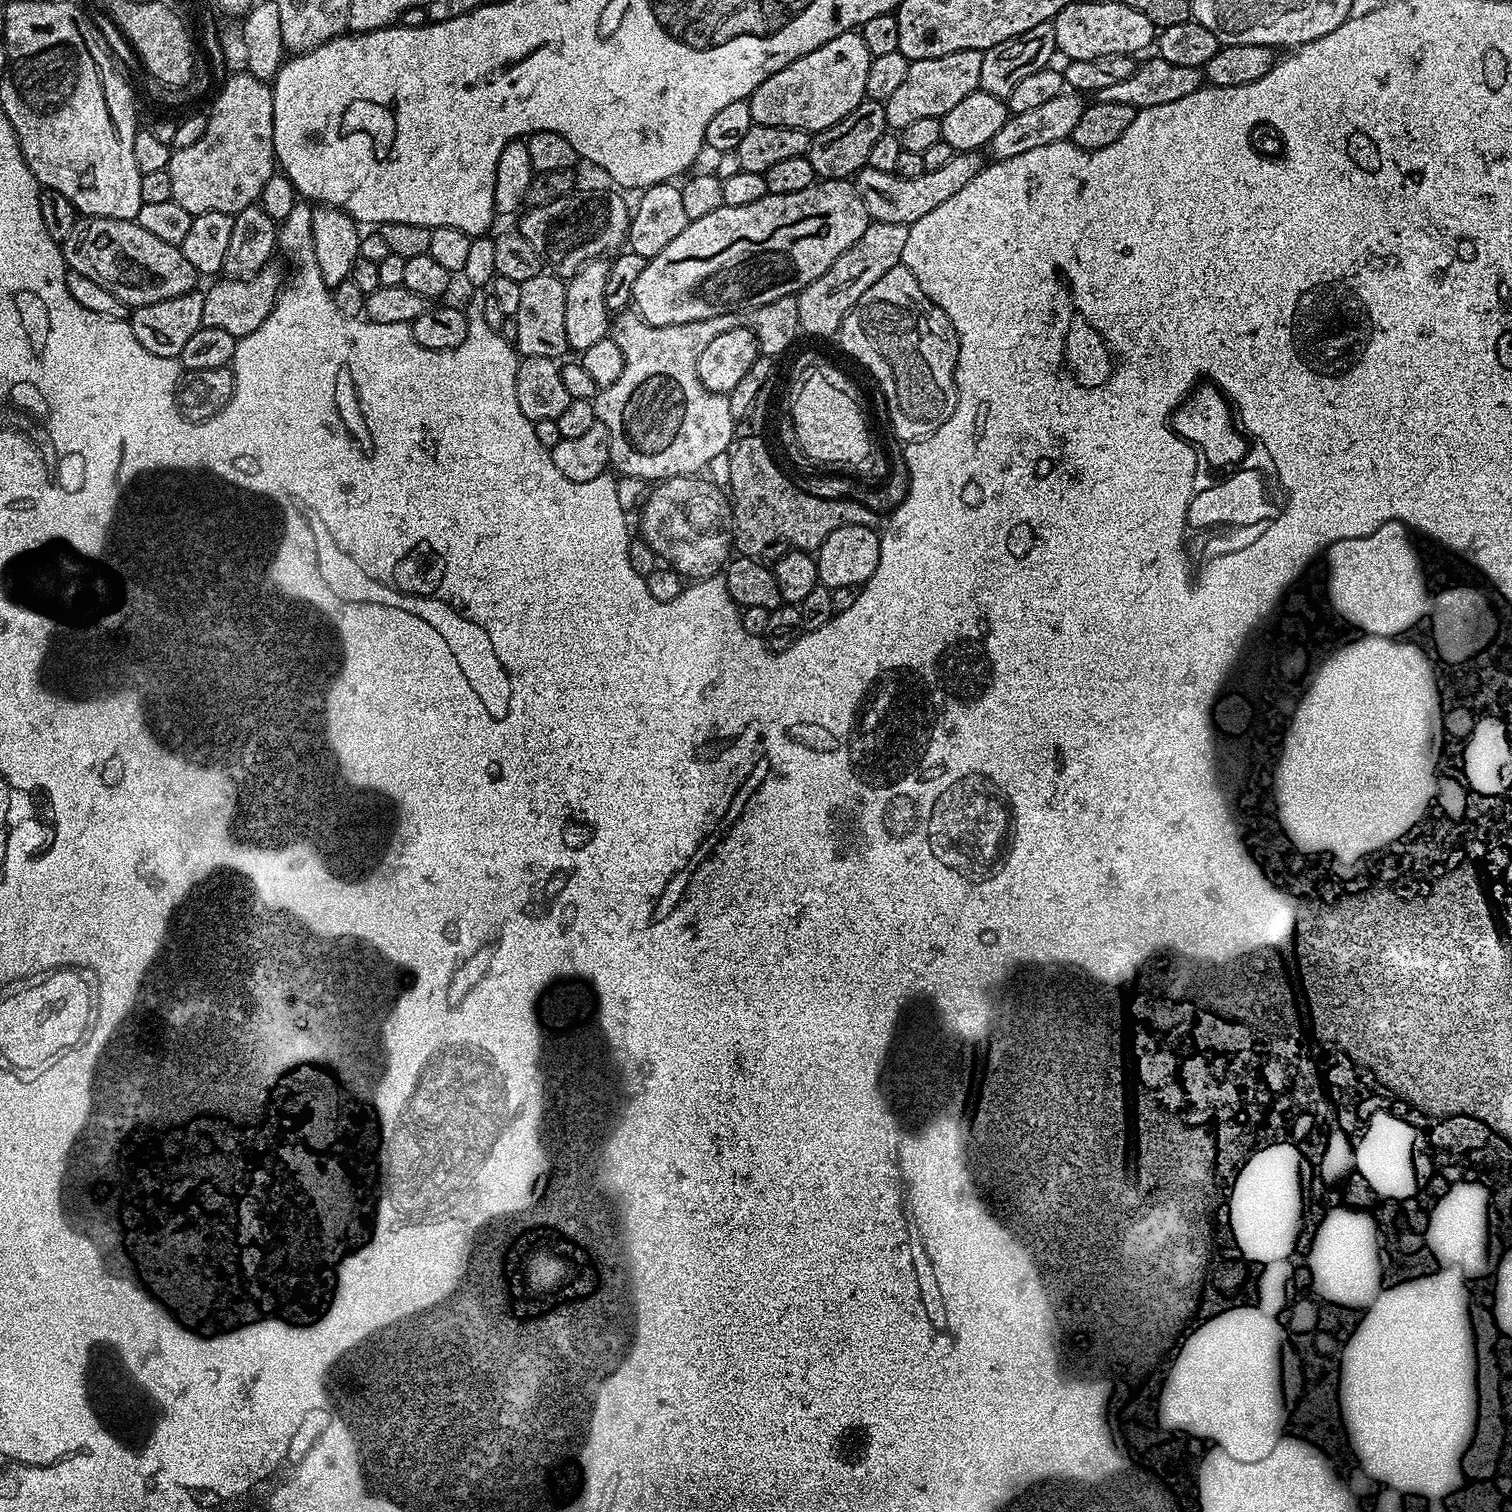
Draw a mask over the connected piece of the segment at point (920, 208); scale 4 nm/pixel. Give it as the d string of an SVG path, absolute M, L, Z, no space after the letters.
M979 151L958 152L952 155L950 162L933 172L918 174L918 178L900 178L895 172L883 172L870 167L863 167L854 177L856 193L862 198L869 217L875 222L898 222L899 224L910 225L918 222L930 210L942 206L946 198L954 198L970 178L974 178L985 167L986 160L983 160Z

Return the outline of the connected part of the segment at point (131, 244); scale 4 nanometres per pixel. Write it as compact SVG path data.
M89 216L77 219L74 230L62 242L64 262L69 269L78 274L86 274L86 278L94 278L98 286L106 286L110 294L114 294L133 309L141 308L154 302L166 302L168 298L178 298L182 294L193 291L197 287L198 274L190 262L182 254L177 245L162 242L162 238L154 238L135 220L115 220L114 218L98 218Z

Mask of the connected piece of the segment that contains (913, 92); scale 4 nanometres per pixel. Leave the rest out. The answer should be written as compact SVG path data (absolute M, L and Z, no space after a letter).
M958 50L954 54L942 54L942 58L911 61L906 70L906 78L898 90L894 90L894 94L883 101L889 129L899 130L910 126L910 122L918 118L941 117L954 110L954 106L958 106L966 94L980 88L983 57L984 53L978 50Z

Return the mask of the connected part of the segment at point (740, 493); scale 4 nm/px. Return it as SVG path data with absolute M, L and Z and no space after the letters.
M764 436L754 438L735 438L728 447L730 458L730 480L727 487L730 489L730 503L732 505L732 518L736 521L734 533L734 548L741 556L759 557L759 552L772 548L775 544L788 544L789 549L797 552L815 553L817 548L834 534L842 526L866 526L876 528L878 513L862 506L853 500L827 500L826 498L814 498L814 494L806 494L800 488L795 479L792 480L776 465L770 449L764 445Z

